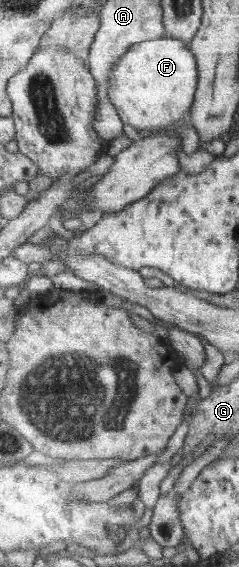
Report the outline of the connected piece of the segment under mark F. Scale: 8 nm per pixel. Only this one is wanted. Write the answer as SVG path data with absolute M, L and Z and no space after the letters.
M165 36L137 43L121 55L109 77L109 98L124 124L150 133L192 116L198 86L198 59L190 44Z

